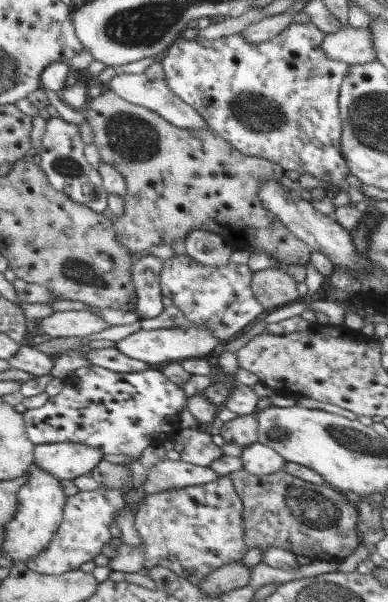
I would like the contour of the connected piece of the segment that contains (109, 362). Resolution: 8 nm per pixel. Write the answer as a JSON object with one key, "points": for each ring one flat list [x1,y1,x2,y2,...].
{"points":[[114,345,106,348,94,349,86,353,90,365,97,365,116,372,138,372,151,368,148,363,131,359,122,354]]}

